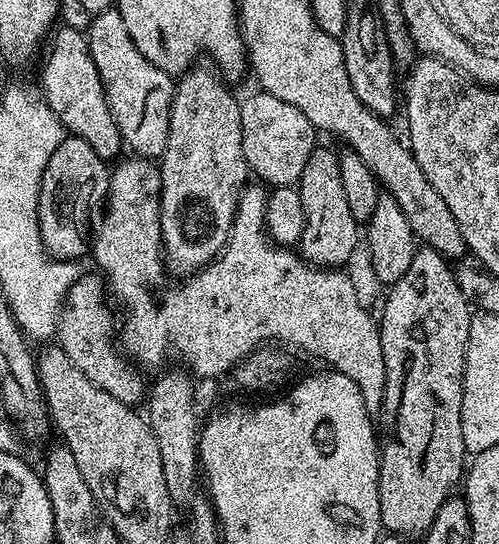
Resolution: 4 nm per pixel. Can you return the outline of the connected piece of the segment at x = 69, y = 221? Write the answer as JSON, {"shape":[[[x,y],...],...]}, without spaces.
{"shape":[[[73,135],[63,136],[62,141],[52,151],[46,166],[42,171],[42,179],[38,182],[38,227],[42,237],[43,247],[52,257],[59,259],[78,259],[82,252],[87,252],[88,238],[92,233],[94,217],[94,205],[101,206],[106,200],[106,194],[110,191],[110,169],[107,162],[84,139]]]}

